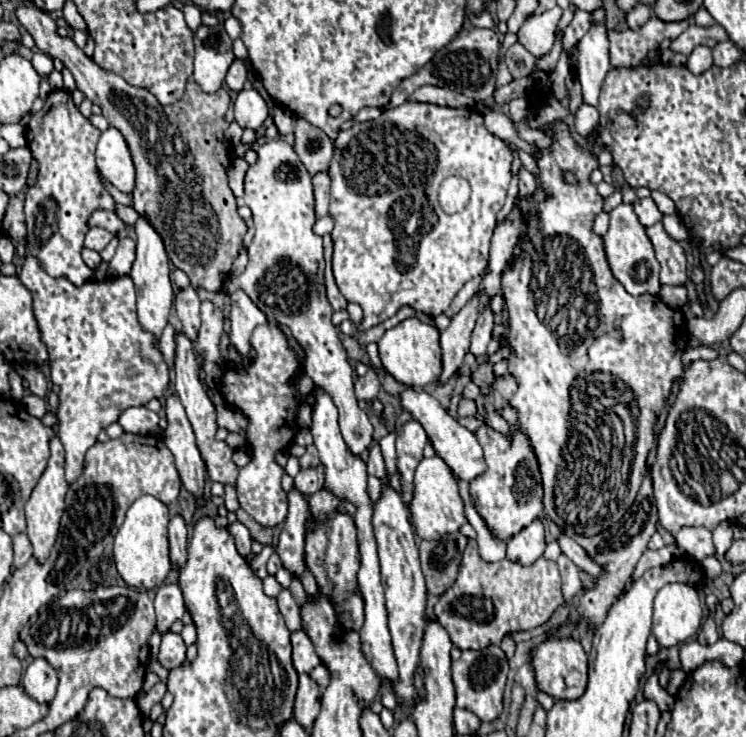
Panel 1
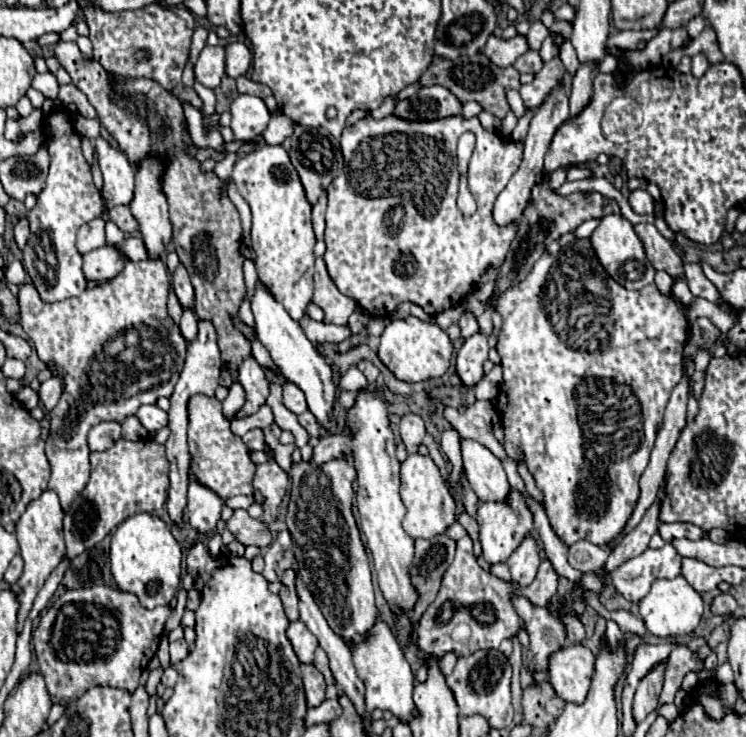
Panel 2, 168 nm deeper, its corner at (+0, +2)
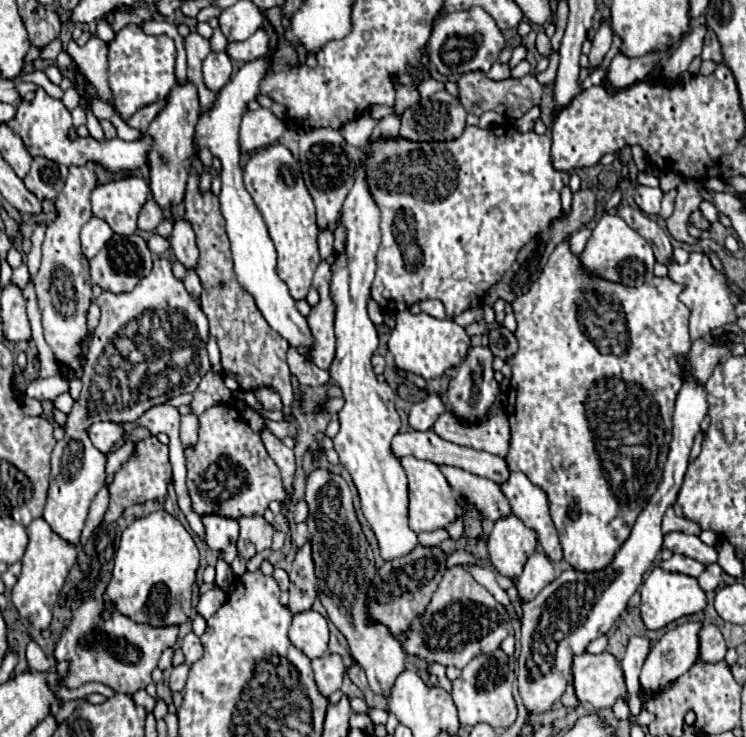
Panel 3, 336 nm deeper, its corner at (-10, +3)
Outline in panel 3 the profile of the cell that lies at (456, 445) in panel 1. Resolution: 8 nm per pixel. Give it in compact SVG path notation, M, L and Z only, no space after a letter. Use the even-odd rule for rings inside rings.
M510 470L510 476L506 482L498 484L502 494L508 498L512 514L518 516L528 528L534 528L538 534L538 542L542 544L546 556L552 562L562 560L562 550L558 542L558 534L552 526L550 514L548 514L548 500L546 494L534 486L526 474Z

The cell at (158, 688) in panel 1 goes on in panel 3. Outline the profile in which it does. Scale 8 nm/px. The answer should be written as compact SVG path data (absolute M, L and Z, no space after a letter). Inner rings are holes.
M180 664L180 666L174 666L172 668L172 674L170 674L170 690L172 692L184 688L186 678L188 678L188 670L190 670L188 664Z

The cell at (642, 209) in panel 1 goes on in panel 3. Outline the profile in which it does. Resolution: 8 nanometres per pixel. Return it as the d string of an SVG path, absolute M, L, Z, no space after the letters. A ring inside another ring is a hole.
M636 186L634 190L634 202L638 208L650 216L656 216L660 212L660 200L662 190L660 188L648 188L648 186Z

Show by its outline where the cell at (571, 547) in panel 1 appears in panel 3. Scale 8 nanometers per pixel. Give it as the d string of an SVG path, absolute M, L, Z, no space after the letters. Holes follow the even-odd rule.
M672 554L670 560L660 560L658 568L666 570L666 572L678 572L678 574L686 574L686 576L694 576L698 578L704 570L704 564L684 556L684 554Z

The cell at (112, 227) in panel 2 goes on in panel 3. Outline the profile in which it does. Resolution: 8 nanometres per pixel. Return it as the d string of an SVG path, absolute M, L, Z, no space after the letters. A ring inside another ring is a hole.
M138 174L100 184L92 192L92 212L102 218L116 234L130 236L136 228L140 208L148 198L148 184Z

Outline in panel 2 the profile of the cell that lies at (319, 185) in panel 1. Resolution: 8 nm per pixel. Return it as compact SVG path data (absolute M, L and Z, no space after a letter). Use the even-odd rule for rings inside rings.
M322 195L320 201L312 207L312 225L314 225L316 239L324 237L324 211L326 211L326 195Z

